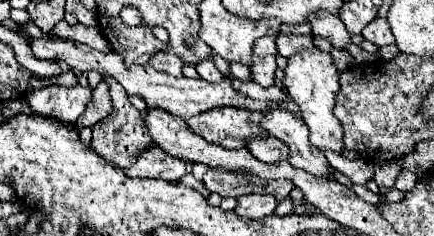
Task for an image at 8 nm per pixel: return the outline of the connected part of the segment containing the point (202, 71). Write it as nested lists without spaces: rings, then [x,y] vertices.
[[[203,59],[199,65],[197,65],[197,73],[203,81],[207,83],[219,83],[223,81],[223,73],[209,61],[209,59]]]

